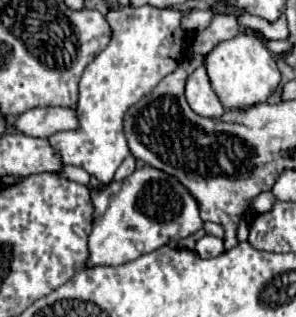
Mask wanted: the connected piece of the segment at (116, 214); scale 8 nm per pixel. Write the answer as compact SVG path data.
M143 166L135 170L131 176L127 176L121 182L111 182L105 190L91 192L91 198L93 198L95 212L93 212L93 232L89 236L91 256L87 266L95 266L95 264L119 266L139 258L141 254L165 246L169 240L183 240L203 228L203 220L199 216L199 206L195 204L195 198L179 184L179 180L151 166Z

